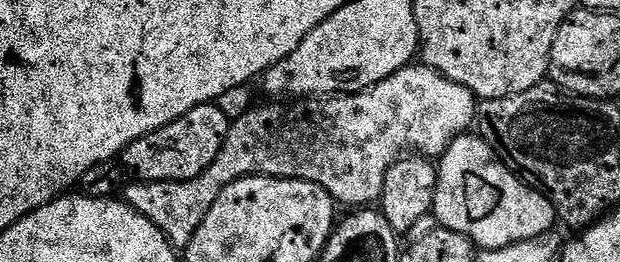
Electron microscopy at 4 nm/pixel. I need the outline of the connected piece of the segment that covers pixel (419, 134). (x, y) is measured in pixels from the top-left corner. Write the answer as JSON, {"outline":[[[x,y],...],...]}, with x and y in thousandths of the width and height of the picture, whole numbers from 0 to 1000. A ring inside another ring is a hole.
{"outline":[[[663,244],[626,290],[623,344],[623,615],[640,618],[666,580],[695,611],[711,607],[729,546],[766,477],[773,378],[765,355],[685,244]]]}

